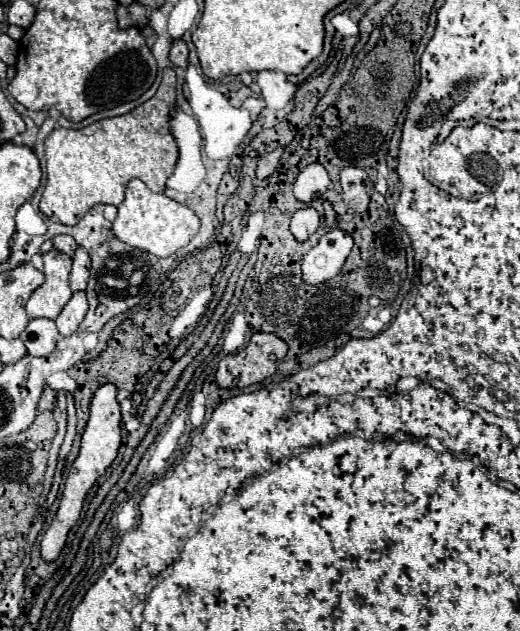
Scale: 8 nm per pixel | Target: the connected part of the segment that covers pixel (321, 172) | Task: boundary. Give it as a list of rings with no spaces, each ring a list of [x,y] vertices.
[[[312,163],[302,169],[294,181],[294,197],[300,203],[310,203],[328,191],[330,177],[320,163]]]

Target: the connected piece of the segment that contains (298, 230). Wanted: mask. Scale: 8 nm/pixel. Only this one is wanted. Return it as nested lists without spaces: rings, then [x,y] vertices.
[[[304,207],[292,215],[290,231],[296,237],[296,241],[306,241],[320,225],[320,215],[312,207]]]

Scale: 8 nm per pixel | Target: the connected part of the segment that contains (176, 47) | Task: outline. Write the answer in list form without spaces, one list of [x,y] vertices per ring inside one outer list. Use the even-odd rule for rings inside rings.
[[[176,39],[172,43],[172,49],[170,49],[170,61],[176,65],[176,67],[182,67],[186,69],[188,67],[188,47],[182,39]]]

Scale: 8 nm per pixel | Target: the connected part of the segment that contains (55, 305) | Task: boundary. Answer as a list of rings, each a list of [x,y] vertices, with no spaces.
[[[56,249],[42,255],[44,257],[44,275],[46,281],[40,285],[26,303],[28,319],[56,319],[62,307],[70,301],[72,291],[68,285],[68,275],[72,267],[72,259]]]

